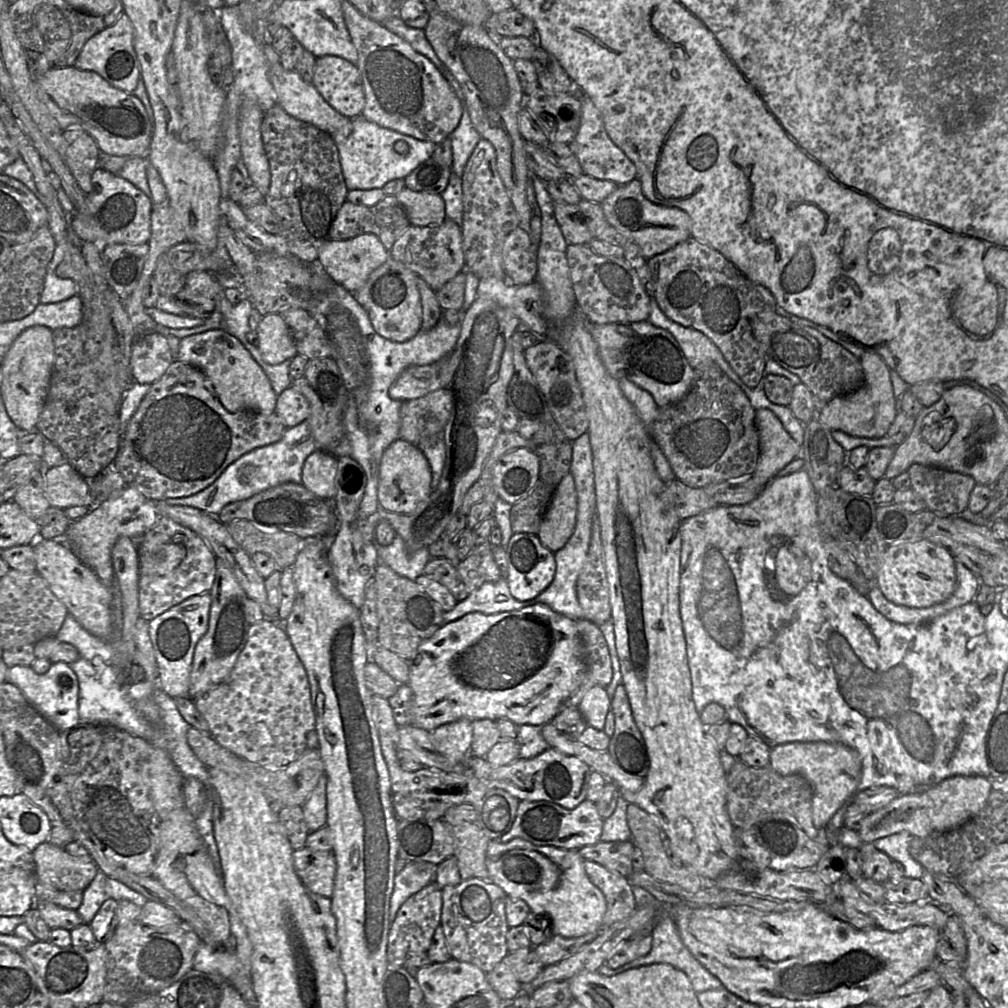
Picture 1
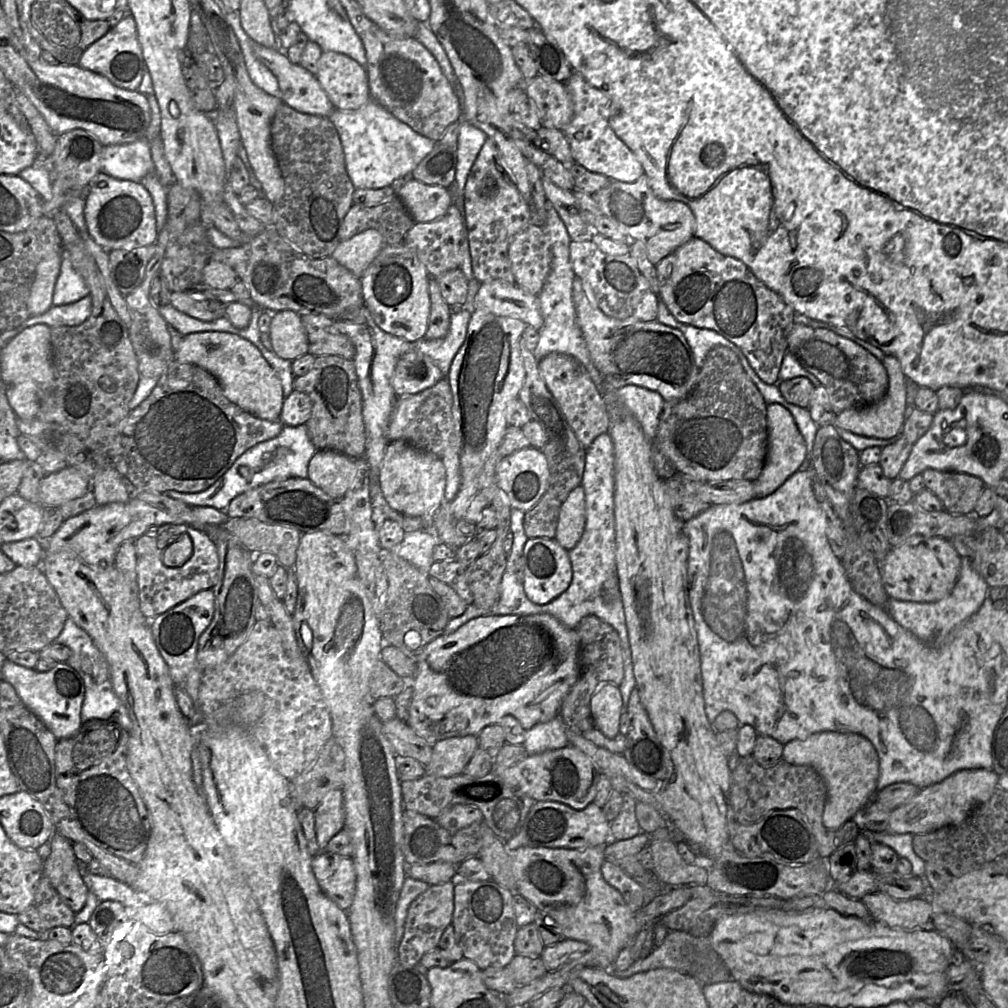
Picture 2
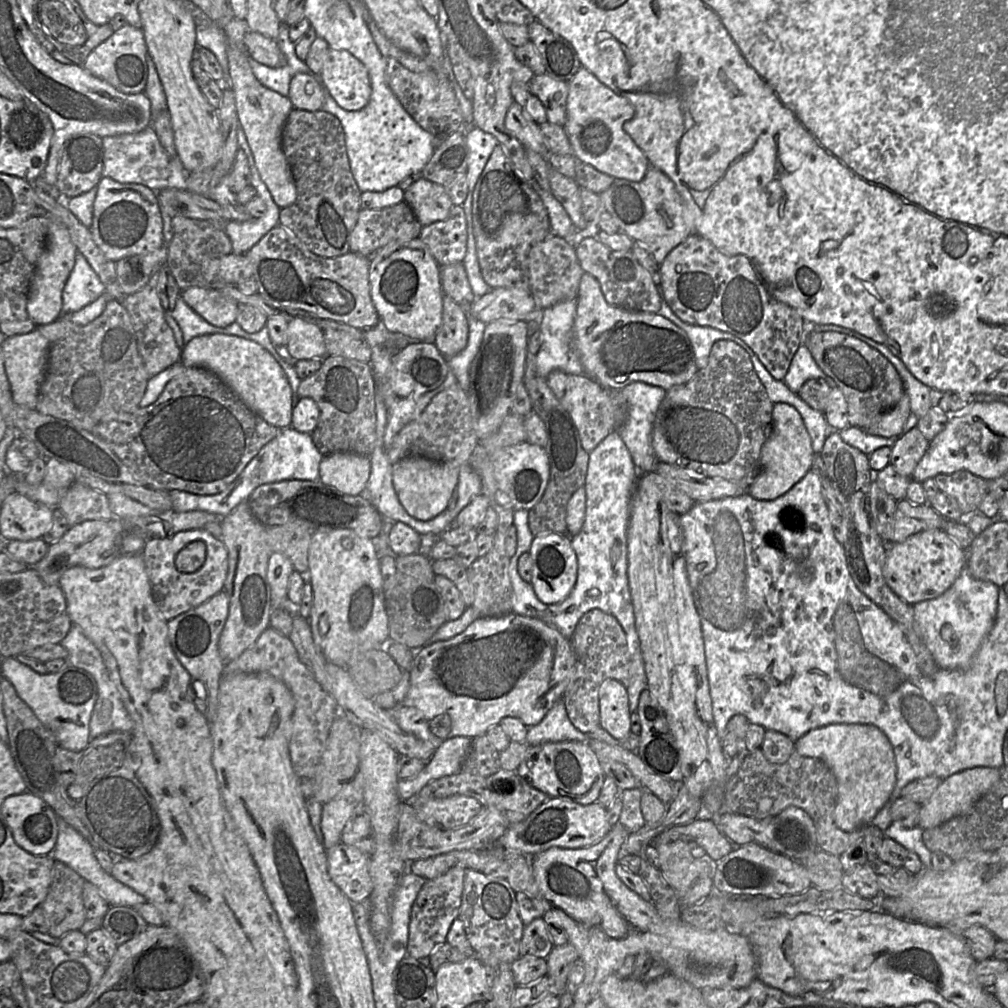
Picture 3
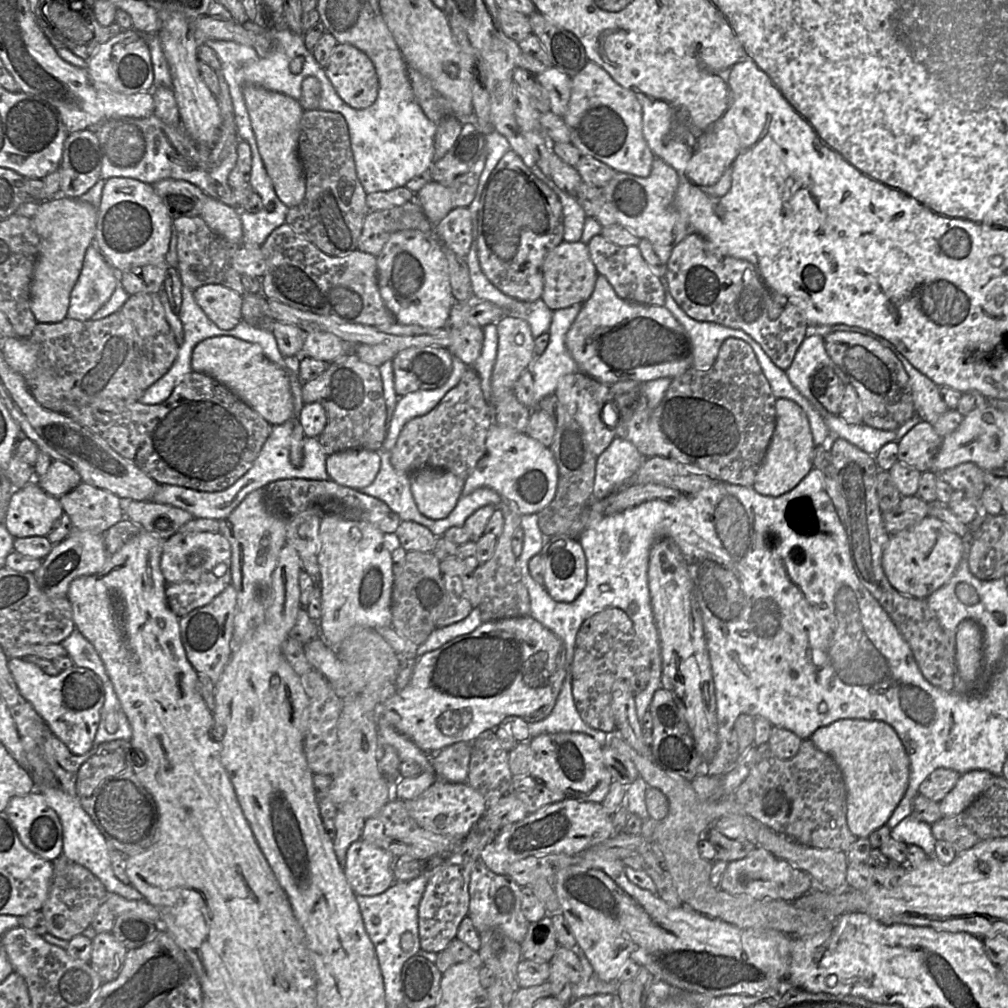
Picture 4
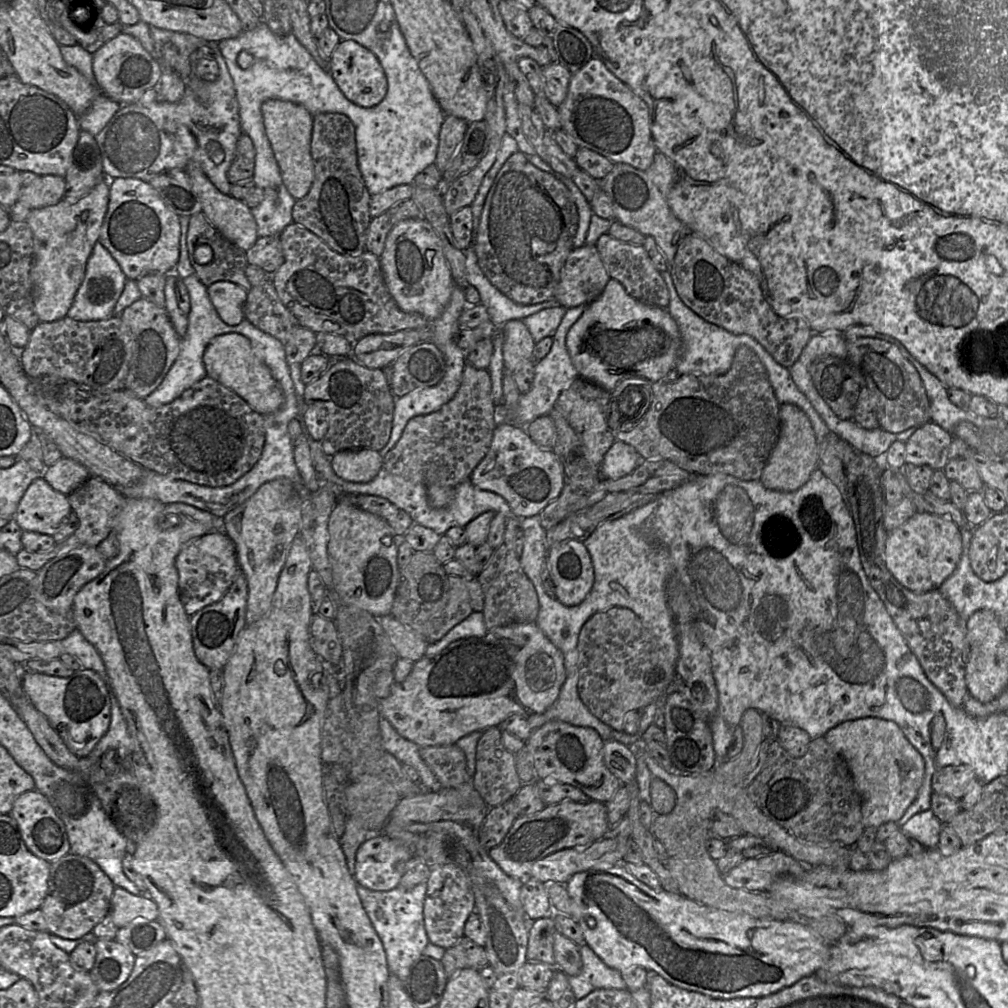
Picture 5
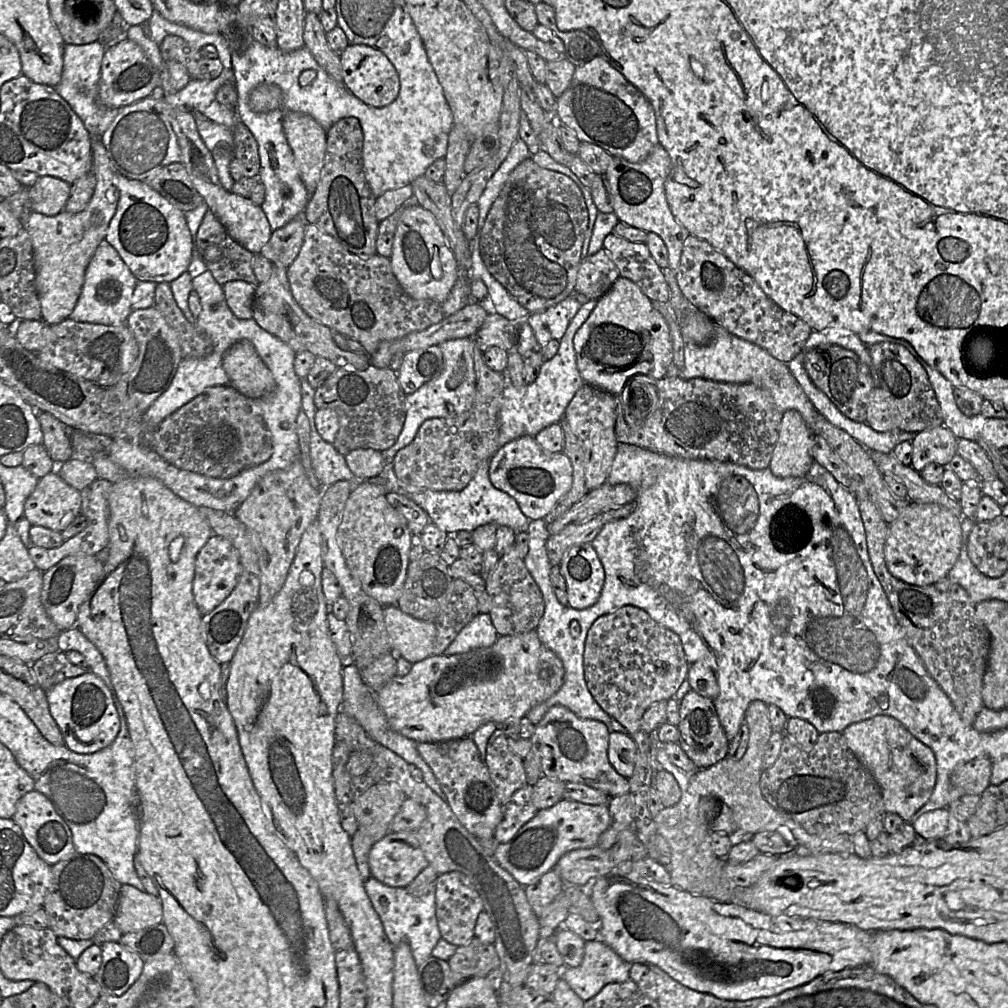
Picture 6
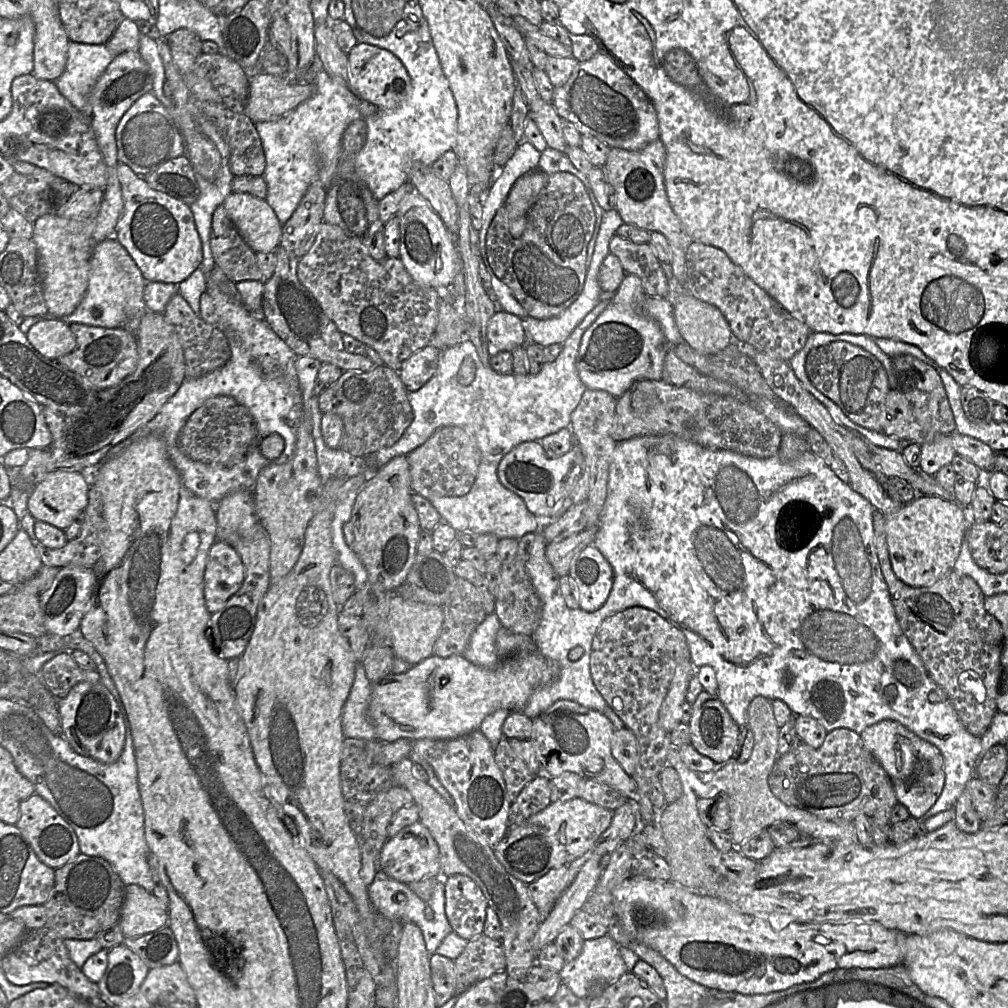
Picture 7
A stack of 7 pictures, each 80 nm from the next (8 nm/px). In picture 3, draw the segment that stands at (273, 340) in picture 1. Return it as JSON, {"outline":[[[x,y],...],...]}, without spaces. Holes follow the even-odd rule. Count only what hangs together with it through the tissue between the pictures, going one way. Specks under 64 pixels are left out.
{"outline":[[[295,316],[288,321],[288,342],[285,348],[296,360],[323,359],[327,350],[322,329],[310,319]]]}

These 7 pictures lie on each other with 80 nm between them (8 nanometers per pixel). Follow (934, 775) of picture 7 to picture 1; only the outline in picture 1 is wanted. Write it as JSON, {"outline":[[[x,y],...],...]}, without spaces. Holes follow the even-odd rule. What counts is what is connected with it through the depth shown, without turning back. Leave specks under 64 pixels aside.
{"outline":[[[794,741],[778,745],[771,750],[769,766],[782,776],[798,774],[810,782],[813,788],[812,817],[816,828],[825,828],[835,813],[858,792],[862,772],[861,759],[853,749],[825,741]]]}

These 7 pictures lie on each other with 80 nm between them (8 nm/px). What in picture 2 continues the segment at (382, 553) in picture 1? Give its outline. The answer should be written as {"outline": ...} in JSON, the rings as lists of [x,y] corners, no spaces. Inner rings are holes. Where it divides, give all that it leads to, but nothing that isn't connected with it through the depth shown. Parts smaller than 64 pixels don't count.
{"outline":[[[432,531],[406,532],[403,540],[389,552],[407,560],[422,572],[427,573],[434,561],[432,557],[433,547],[439,542],[441,541]]]}

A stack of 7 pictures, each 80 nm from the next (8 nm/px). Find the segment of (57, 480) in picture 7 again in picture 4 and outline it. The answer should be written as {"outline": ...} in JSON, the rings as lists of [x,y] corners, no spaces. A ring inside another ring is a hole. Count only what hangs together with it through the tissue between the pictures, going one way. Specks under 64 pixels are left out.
{"outline":[[[37,481],[13,492],[4,525],[14,538],[47,536],[64,513],[58,498],[47,494]]]}

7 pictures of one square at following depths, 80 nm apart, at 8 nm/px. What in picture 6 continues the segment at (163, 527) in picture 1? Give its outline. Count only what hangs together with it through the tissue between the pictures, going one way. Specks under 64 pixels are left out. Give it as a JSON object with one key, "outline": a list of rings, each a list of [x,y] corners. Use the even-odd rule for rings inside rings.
{"outline":[[[212,534],[198,552],[195,562],[193,596],[199,611],[206,614],[221,604],[236,587],[241,572],[239,555],[226,539]]]}

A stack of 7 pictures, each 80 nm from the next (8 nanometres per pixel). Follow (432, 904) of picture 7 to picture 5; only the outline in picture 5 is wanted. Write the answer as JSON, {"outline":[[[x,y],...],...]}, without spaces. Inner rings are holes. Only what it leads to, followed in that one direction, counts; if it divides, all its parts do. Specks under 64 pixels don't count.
{"outline":[[[420,883],[412,889],[400,886],[388,891],[374,891],[357,886],[357,893],[375,931],[382,941],[390,974],[402,981],[408,976],[413,962],[423,954],[430,943],[424,926],[424,899],[426,883]]]}

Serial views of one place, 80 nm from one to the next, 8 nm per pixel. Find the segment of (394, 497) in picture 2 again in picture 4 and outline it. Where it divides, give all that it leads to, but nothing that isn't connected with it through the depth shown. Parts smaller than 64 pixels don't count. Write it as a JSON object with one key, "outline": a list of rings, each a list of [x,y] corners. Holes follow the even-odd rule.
{"outline":[[[421,468],[410,474],[410,486],[418,510],[427,518],[445,518],[462,495],[465,478],[436,468]]]}

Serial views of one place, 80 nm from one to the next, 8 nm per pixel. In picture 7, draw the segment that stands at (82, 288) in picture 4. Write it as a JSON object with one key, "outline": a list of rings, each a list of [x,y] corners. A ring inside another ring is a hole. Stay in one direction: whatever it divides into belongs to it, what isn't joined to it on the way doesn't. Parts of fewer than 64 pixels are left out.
{"outline":[[[108,237],[92,253],[89,283],[84,297],[77,308],[62,320],[68,324],[79,323],[101,328],[125,326],[127,321],[149,311],[146,310],[143,300],[146,282],[125,248],[114,237]]]}

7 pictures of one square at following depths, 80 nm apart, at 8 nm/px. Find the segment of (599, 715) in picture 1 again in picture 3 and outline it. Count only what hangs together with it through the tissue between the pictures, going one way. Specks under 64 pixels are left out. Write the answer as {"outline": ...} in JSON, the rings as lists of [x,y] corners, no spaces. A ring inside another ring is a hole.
{"outline":[[[606,679],[599,688],[600,727],[616,740],[631,733],[631,712],[626,687],[619,681]]]}

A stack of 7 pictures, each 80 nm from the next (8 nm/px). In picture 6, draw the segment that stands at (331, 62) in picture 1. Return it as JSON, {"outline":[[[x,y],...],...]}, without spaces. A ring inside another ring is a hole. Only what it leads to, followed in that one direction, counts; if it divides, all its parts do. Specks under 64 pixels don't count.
{"outline":[[[349,44],[340,54],[344,87],[356,98],[373,107],[391,104],[400,90],[399,75],[390,60],[379,50],[362,44]]]}

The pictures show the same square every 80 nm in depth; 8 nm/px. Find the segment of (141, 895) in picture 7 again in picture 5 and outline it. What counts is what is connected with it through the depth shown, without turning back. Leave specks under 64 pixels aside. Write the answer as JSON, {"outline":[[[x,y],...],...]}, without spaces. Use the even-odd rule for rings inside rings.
{"outline":[[[116,887],[110,902],[110,914],[118,928],[136,920],[158,921],[159,909],[150,897],[136,896]]]}

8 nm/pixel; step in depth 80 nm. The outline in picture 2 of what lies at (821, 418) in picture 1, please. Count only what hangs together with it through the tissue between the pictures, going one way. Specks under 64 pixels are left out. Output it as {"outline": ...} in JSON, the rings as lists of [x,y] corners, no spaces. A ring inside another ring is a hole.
{"outline":[[[857,337],[854,338],[854,342],[873,354],[884,365],[888,375],[888,387],[885,395],[879,401],[840,412],[835,419],[833,426],[835,426],[837,430],[847,430],[854,434],[869,438],[897,438],[900,436],[906,418],[906,409],[908,406],[913,406],[915,396],[920,387],[904,375],[901,364],[896,357],[883,352],[876,346]]]}

